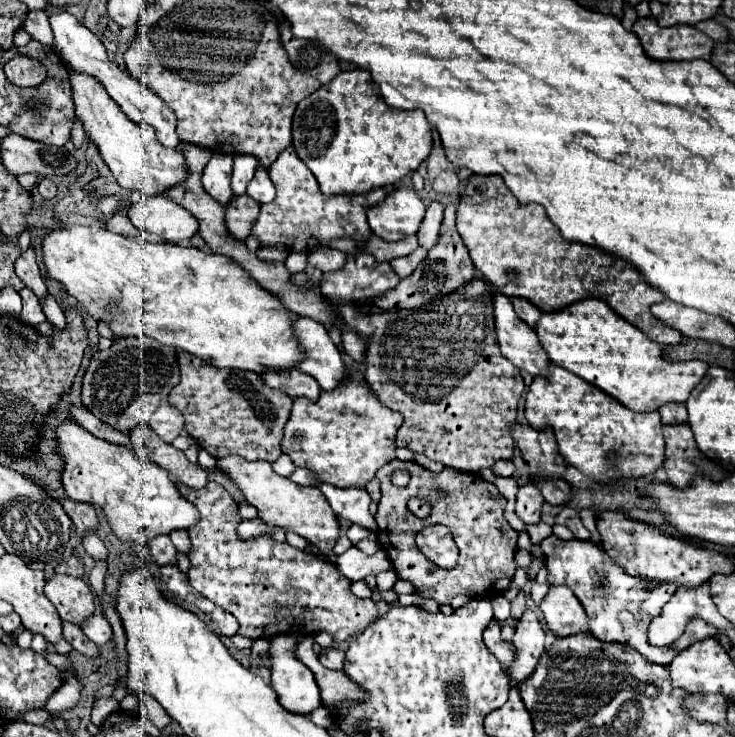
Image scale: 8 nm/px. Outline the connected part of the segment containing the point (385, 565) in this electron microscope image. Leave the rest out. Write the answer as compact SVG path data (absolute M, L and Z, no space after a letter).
M380 549L374 555L367 556L361 550L347 550L337 558L335 564L343 576L349 578L349 582L357 582L367 578L369 574L379 574L385 570L391 570L389 559L385 551Z

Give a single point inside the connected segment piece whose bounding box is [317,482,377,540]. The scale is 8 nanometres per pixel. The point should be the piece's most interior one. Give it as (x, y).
(352, 503)

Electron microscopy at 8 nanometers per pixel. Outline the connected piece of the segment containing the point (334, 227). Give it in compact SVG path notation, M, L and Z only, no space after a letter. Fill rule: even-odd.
M289 146L279 154L279 158L267 168L277 196L269 204L261 204L261 214L257 222L253 224L253 236L261 240L263 246L289 246L289 250L297 252L311 252L319 246L329 246L329 240L351 236L355 242L363 242L371 230L367 224L367 208L387 196L383 188L369 190L361 196L325 196L321 194L315 176L303 162L299 162L299 156L295 156L295 150ZM361 198L361 204L357 200Z

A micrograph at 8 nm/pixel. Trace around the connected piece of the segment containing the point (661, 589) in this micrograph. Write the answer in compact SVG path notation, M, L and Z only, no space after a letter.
M549 536L541 542L541 550L545 558L545 568L547 568L547 582L551 586L563 584L573 590L573 594L579 598L579 602L587 612L589 632L601 642L619 642L619 644L631 646L633 650L643 654L647 662L669 666L675 654L679 654L679 650L703 638L715 638L717 634L715 626L694 617L687 624L682 636L673 644L662 647L651 646L647 640L647 628L651 620L661 614L661 608L671 600L671 596L679 586L629 576L617 562L611 560L611 556L607 556L605 550L601 550L591 542L581 542L575 538L559 540L557 536Z

